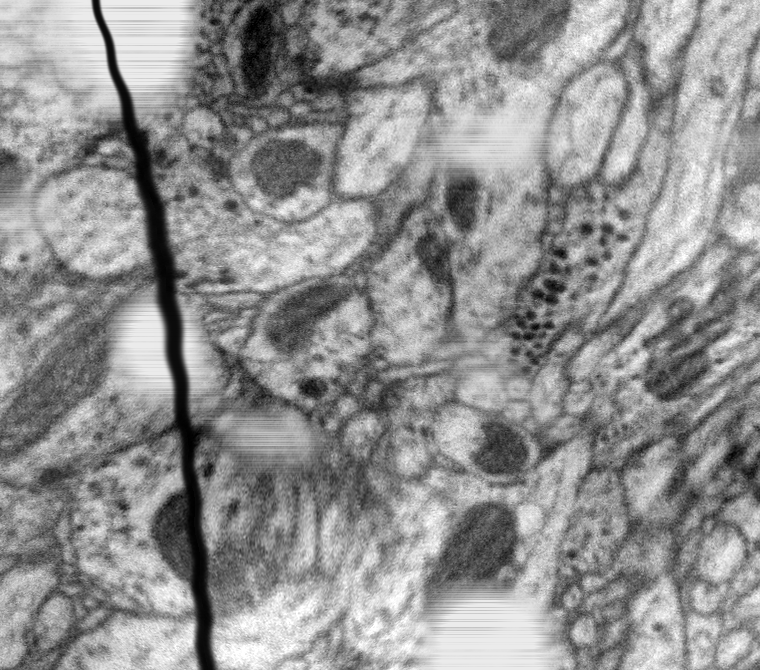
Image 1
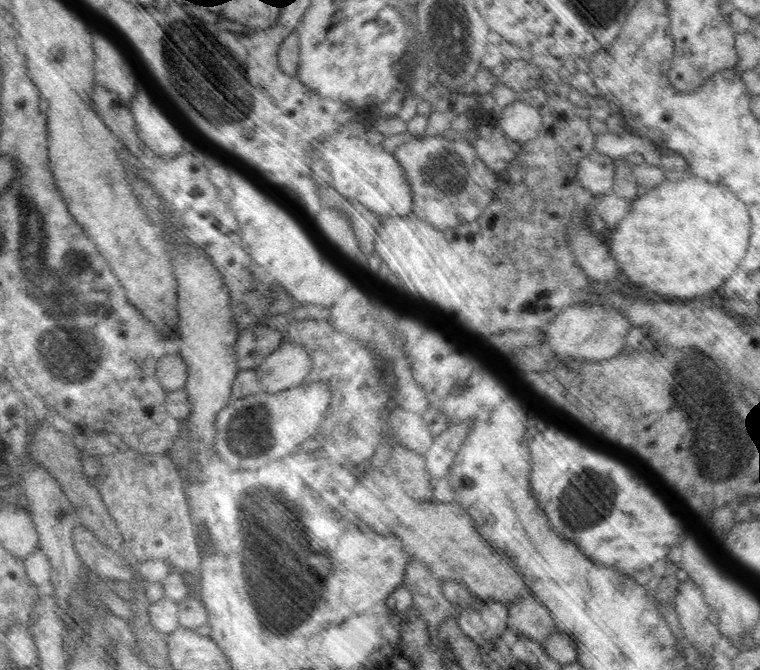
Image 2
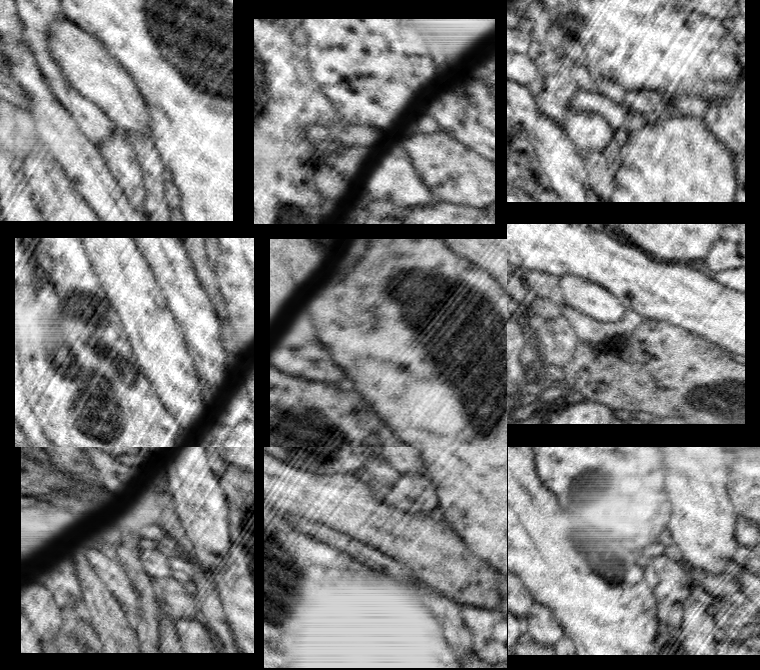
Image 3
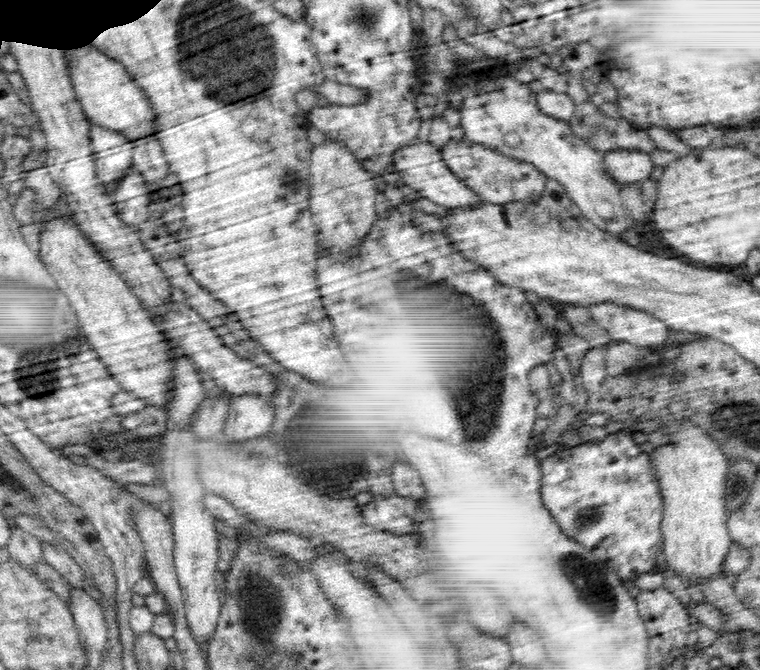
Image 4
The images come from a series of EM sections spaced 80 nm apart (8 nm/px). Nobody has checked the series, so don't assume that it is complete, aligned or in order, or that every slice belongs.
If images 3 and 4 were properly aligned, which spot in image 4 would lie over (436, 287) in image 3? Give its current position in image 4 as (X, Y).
(429, 287)

